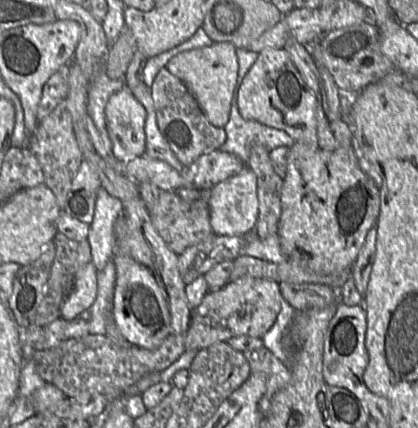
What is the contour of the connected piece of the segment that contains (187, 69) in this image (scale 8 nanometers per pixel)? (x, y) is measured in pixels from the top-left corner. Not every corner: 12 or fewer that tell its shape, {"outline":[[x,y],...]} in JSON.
{"outline":[[233,44],[181,52],[165,68],[213,126],[230,116],[238,73]]}

